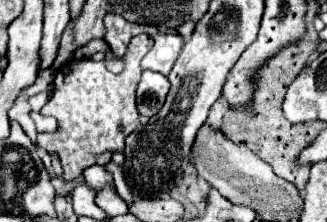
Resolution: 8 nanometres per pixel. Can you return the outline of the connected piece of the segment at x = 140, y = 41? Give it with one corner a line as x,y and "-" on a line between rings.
137,35
131,39
123,57
123,73
115,75
105,67
105,61
73,59
57,69
53,79
53,95
41,113
53,115
59,121
59,129
51,135
37,135
37,145
47,153
57,153
63,165
63,181
75,181
83,169
91,165
105,165
115,151
123,151
125,137
139,127
139,113
135,103
135,91
141,77
141,59
153,47
149,35

